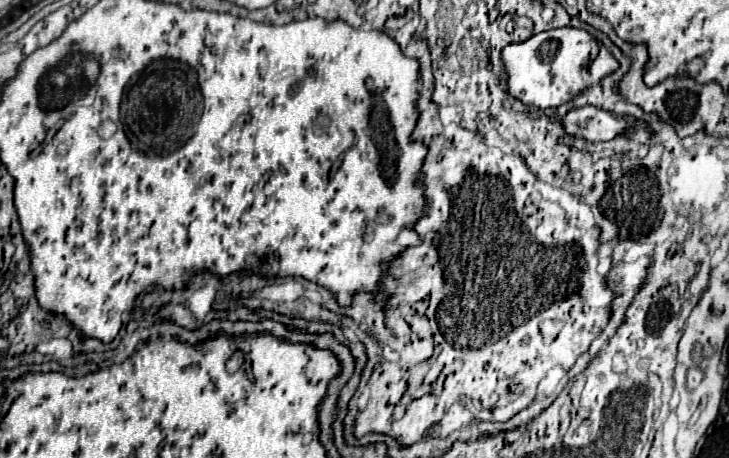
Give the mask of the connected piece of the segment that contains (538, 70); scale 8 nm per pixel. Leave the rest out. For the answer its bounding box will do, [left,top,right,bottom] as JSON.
[500,26,618,108]

